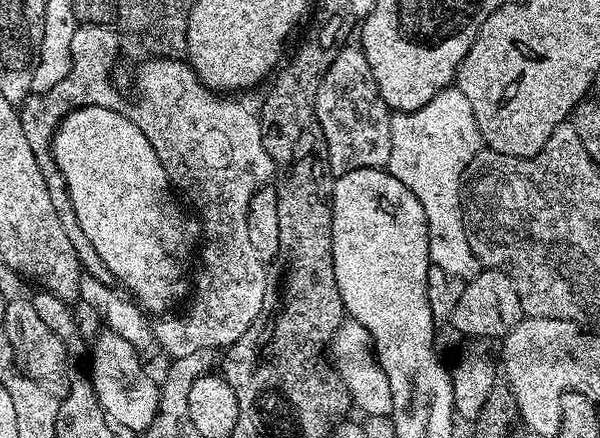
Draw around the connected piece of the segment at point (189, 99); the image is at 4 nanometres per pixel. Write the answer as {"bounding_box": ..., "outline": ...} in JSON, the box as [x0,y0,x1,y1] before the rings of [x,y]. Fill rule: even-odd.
{"bounding_box":[22,24,274,360],"outline":[[[83,24],[77,25],[74,32],[74,40],[72,41],[72,69],[68,71],[66,84],[61,85],[55,92],[47,95],[43,99],[44,107],[40,110],[40,115],[36,115],[34,111],[23,111],[22,121],[24,124],[24,133],[28,136],[28,141],[32,143],[33,150],[37,152],[46,151],[50,146],[50,139],[53,137],[54,131],[65,114],[70,113],[75,107],[81,105],[82,98],[80,98],[80,86],[85,86],[88,89],[87,101],[93,106],[105,106],[111,110],[118,110],[122,114],[129,115],[135,126],[140,129],[146,136],[146,140],[150,140],[150,144],[154,148],[154,152],[158,156],[158,160],[162,164],[162,168],[168,173],[168,181],[181,195],[192,201],[192,206],[196,209],[195,217],[198,219],[199,229],[202,231],[202,245],[198,250],[198,266],[200,262],[200,271],[195,271],[194,285],[190,290],[190,301],[187,303],[188,311],[185,312],[181,318],[172,318],[176,316],[160,316],[155,319],[154,325],[151,327],[150,334],[156,342],[169,354],[169,359],[175,360],[182,356],[190,356],[190,352],[198,352],[198,348],[210,348],[211,350],[220,352],[225,348],[230,347],[236,343],[238,336],[246,333],[246,328],[250,328],[250,324],[254,324],[254,320],[258,316],[258,312],[262,312],[262,296],[266,292],[266,284],[268,283],[269,271],[266,269],[266,264],[258,256],[258,252],[254,252],[254,248],[250,248],[250,232],[246,228],[246,220],[248,219],[248,209],[250,208],[250,200],[254,196],[254,192],[258,192],[258,188],[269,185],[270,179],[274,174],[274,167],[270,156],[266,152],[266,148],[262,144],[262,128],[260,127],[260,119],[255,113],[252,114],[244,106],[239,106],[236,102],[226,102],[225,97],[219,96],[217,93],[209,90],[200,82],[192,67],[188,65],[187,61],[176,59],[176,56],[152,56],[149,57],[149,62],[144,62],[136,70],[136,99],[133,102],[124,102],[124,98],[115,90],[114,87],[108,83],[108,73],[112,70],[112,65],[116,62],[116,57],[120,54],[121,35],[115,29],[106,26],[85,26]]]}

